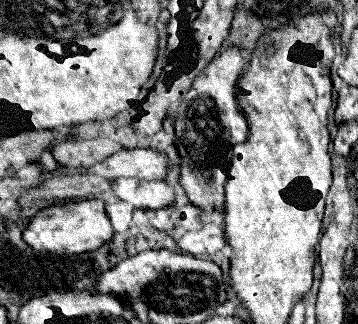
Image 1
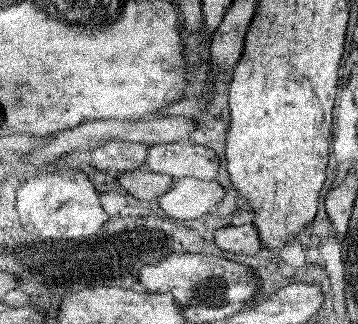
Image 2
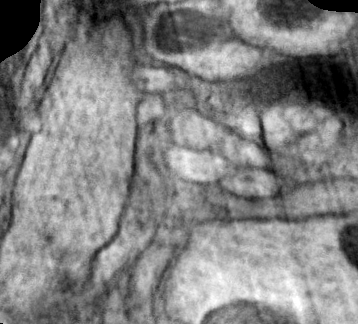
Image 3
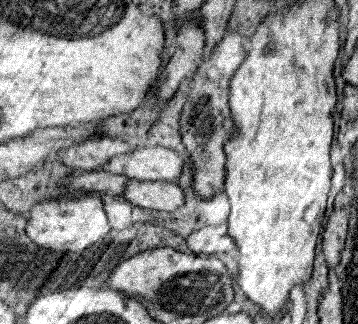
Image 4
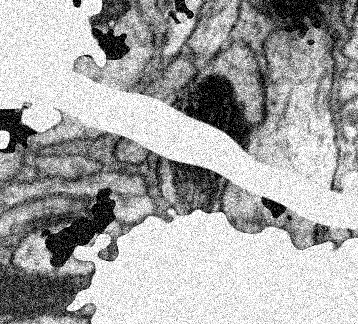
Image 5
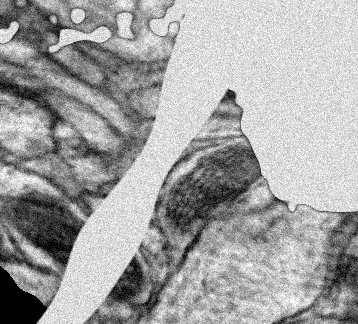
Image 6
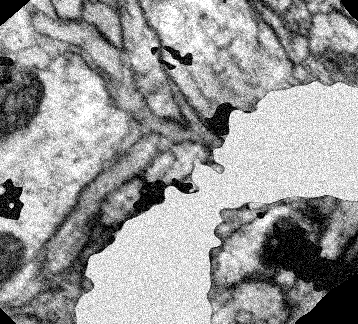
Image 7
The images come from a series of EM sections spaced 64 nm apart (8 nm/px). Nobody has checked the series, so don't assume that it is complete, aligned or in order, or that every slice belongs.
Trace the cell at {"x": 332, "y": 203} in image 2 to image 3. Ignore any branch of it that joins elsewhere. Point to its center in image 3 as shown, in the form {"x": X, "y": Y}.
{"x": 37, "y": 69}

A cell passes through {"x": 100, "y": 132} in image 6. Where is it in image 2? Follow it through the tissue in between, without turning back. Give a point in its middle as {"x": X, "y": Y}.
{"x": 190, "y": 198}

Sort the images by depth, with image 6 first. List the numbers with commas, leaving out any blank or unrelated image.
6, 5, 1, 4, 3, 7, 2

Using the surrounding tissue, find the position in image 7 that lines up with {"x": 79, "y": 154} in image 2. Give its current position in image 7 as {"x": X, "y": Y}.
{"x": 98, "y": 221}

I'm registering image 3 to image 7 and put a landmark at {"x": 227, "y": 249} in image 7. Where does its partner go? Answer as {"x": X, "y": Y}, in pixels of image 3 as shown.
{"x": 216, "y": 70}

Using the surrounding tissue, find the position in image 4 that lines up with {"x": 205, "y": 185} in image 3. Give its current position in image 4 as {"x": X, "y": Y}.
{"x": 149, "y": 144}

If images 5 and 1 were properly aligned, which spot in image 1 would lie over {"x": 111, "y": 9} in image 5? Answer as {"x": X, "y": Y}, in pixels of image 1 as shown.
{"x": 106, "y": 21}

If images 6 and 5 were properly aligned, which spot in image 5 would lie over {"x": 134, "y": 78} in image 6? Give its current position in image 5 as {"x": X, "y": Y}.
{"x": 101, "y": 145}

